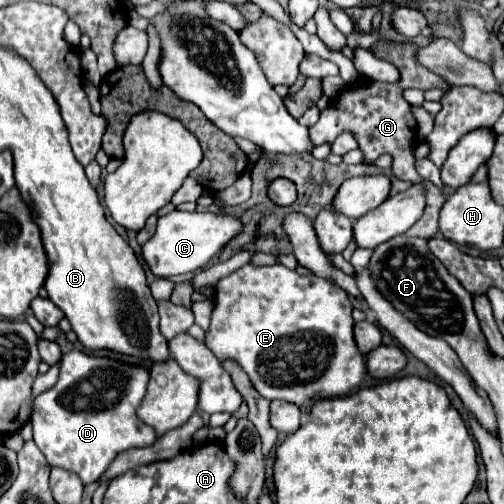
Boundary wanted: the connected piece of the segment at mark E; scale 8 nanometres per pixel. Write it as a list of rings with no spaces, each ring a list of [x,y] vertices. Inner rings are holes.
[[[245,264],[243,268],[239,268],[237,272],[229,274],[227,278],[221,278],[215,286],[215,312],[213,312],[213,318],[211,318],[211,328],[207,332],[207,338],[205,338],[205,346],[219,358],[233,358],[241,364],[241,368],[249,374],[255,390],[269,398],[269,400],[287,400],[287,402],[293,402],[297,406],[305,404],[307,400],[313,400],[313,398],[335,398],[335,396],[343,396],[343,394],[351,394],[359,388],[359,384],[367,378],[367,356],[363,352],[359,352],[357,344],[355,344],[355,336],[353,336],[353,306],[347,298],[347,292],[341,290],[337,284],[331,284],[327,282],[325,278],[319,278],[319,276],[299,276],[297,272],[285,268],[283,264],[273,264],[273,266],[263,266],[263,268],[255,268],[251,264]]]

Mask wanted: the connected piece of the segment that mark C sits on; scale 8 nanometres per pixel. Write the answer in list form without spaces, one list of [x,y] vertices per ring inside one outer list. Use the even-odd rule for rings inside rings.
[[[173,210],[167,216],[161,216],[157,222],[155,236],[143,244],[143,260],[149,264],[151,272],[161,278],[171,278],[175,274],[195,272],[211,262],[215,254],[219,254],[231,238],[243,232],[243,224],[237,216],[225,212],[181,212]]]

